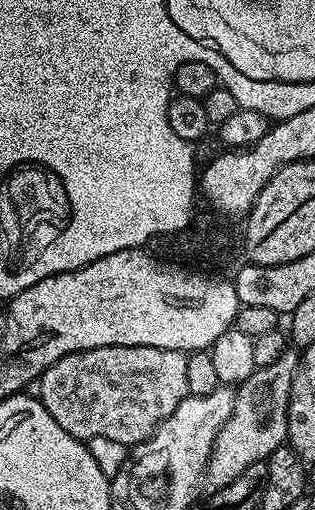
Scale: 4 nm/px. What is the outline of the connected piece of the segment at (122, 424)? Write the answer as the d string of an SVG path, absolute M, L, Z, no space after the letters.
M109 345L101 349L69 353L53 365L49 365L49 369L45 369L45 373L39 376L41 393L38 399L45 405L45 409L49 409L49 417L53 417L53 421L57 421L57 425L61 425L61 429L65 429L65 433L69 433L74 439L86 441L93 437L109 437L113 441L121 441L128 445L144 443L159 428L161 421L165 421L165 417L169 417L169 413L173 413L173 409L177 409L177 405L181 405L181 401L187 398L189 380L185 370L186 364L187 355L184 352L174 351L173 349L153 349L149 345Z

